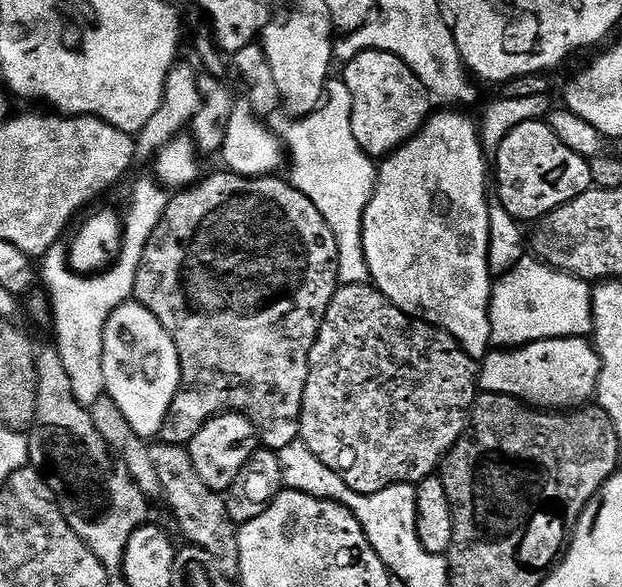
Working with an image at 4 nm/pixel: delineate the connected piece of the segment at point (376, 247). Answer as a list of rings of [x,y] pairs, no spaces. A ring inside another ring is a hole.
[[[462,111],[435,112],[427,117],[426,124],[412,139],[408,139],[395,149],[386,154],[384,160],[377,166],[374,178],[374,197],[368,203],[362,220],[362,242],[364,243],[364,259],[368,263],[370,281],[374,288],[379,289],[383,295],[392,302],[400,311],[407,313],[409,317],[416,317],[420,321],[426,321],[429,325],[435,325],[442,329],[452,339],[456,339],[468,356],[481,359],[491,352],[490,340],[490,290],[492,278],[490,276],[490,211],[492,201],[486,198],[486,188],[492,185],[492,169],[486,166],[487,150],[482,147],[482,134],[477,120],[465,117]]]

